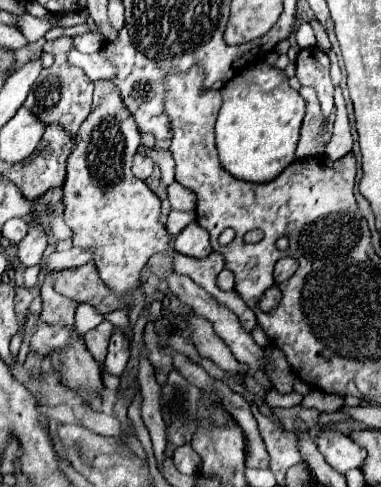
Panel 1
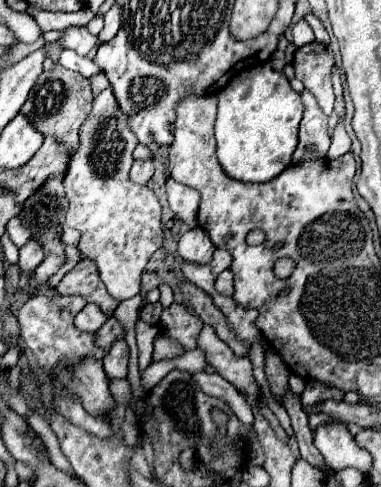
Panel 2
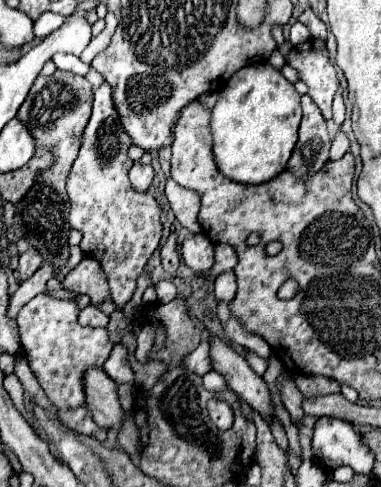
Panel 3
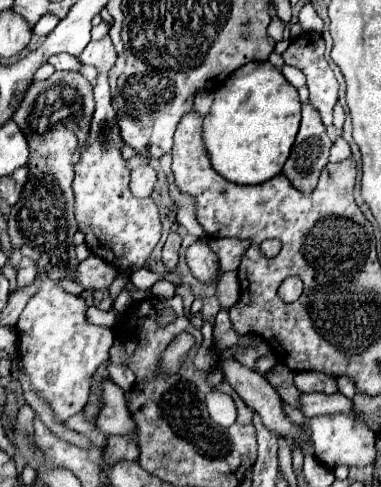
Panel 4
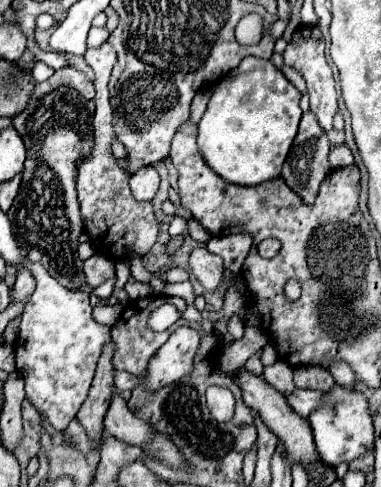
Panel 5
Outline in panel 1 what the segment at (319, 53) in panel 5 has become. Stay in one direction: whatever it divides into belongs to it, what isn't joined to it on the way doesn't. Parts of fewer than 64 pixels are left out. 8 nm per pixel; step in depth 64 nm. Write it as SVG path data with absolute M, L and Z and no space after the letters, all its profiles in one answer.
M316 46L306 48L298 54L296 60L296 78L300 84L310 86L316 90L322 114L328 120L330 112L334 109L334 86L330 82L330 60L324 52L320 52Z

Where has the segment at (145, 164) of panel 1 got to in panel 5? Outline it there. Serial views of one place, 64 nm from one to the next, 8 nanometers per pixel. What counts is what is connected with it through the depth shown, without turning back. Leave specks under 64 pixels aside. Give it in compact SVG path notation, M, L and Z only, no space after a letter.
M144 166L144 168L136 170L130 178L132 196L136 200L152 200L158 190L158 184L160 184L160 176L154 166Z

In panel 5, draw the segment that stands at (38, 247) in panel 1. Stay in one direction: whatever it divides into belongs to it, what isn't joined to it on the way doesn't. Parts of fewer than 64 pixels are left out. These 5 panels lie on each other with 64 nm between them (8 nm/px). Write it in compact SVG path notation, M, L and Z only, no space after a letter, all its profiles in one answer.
M18 264L18 278L12 288L12 300L26 302L30 298L30 294L34 292L34 286L36 286L36 280L34 280L32 272L24 264Z

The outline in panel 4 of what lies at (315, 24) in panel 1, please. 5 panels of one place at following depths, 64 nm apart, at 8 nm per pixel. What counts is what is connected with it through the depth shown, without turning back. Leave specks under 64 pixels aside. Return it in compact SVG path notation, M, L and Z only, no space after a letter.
M310 2L300 10L300 26L306 32L318 32L318 34L322 34L322 26L324 26L322 18L316 14L316 10L312 8Z

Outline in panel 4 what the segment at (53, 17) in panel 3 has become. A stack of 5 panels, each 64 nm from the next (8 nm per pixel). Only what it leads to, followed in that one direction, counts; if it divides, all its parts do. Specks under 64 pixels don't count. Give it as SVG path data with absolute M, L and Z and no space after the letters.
M45 14L33 27L32 32L39 36L47 36L60 22L53 14Z

